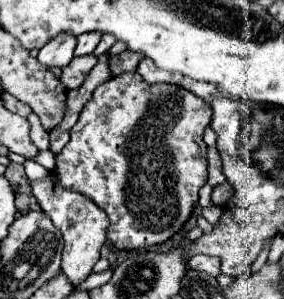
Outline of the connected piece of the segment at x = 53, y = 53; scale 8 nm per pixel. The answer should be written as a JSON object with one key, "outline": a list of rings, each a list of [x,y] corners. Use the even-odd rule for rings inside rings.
{"outline":[[[66,34],[56,36],[44,48],[40,48],[36,58],[46,68],[64,68],[74,58],[74,44],[76,44],[74,36],[66,36]]]}

